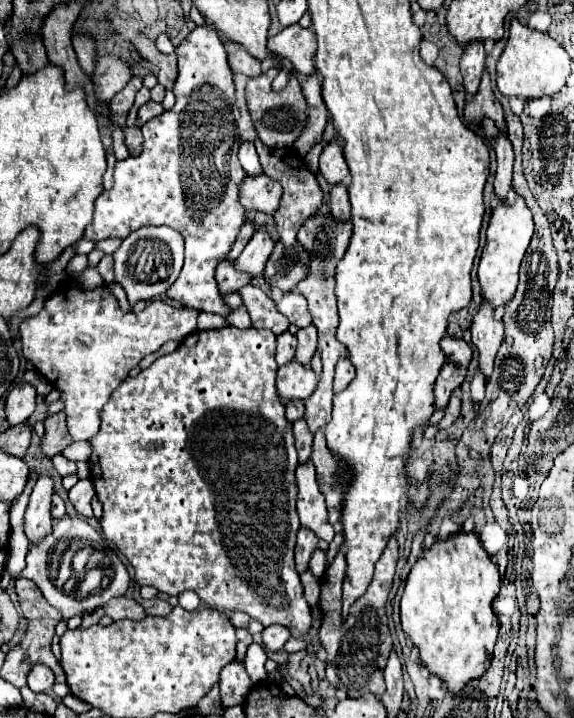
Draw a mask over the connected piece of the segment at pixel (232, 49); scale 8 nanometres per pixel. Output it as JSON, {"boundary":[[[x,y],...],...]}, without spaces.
{"boundary":[[[227,45],[227,55],[233,73],[243,73],[247,77],[259,77],[263,73],[261,61],[255,59],[247,49],[239,45]]]}

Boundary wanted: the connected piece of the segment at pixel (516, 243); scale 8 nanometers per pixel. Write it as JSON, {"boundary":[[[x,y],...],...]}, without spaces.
{"boundary":[[[521,197],[515,199],[513,205],[499,203],[499,207],[493,211],[493,217],[487,227],[487,241],[481,253],[479,261],[479,283],[481,283],[481,295],[487,303],[491,303],[495,309],[507,305],[517,289],[519,281],[519,263],[525,255],[525,249],[529,247],[529,241],[533,237],[533,217],[527,209],[525,201]]]}

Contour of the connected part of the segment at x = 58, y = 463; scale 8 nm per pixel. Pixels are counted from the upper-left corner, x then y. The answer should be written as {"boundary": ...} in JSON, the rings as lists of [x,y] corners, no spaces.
{"boundary":[[[62,453],[55,455],[52,461],[54,467],[62,477],[77,473],[76,463],[66,459]]]}

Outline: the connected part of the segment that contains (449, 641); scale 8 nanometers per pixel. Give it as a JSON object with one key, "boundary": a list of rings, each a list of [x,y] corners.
{"boundary":[[[457,533],[445,541],[435,541],[429,551],[413,565],[403,597],[401,597],[401,627],[407,639],[419,649],[423,667],[439,677],[451,695],[459,695],[473,679],[481,679],[491,665],[493,647],[499,637],[499,619],[493,613],[493,599],[499,595],[499,571],[483,549],[475,533]]]}

